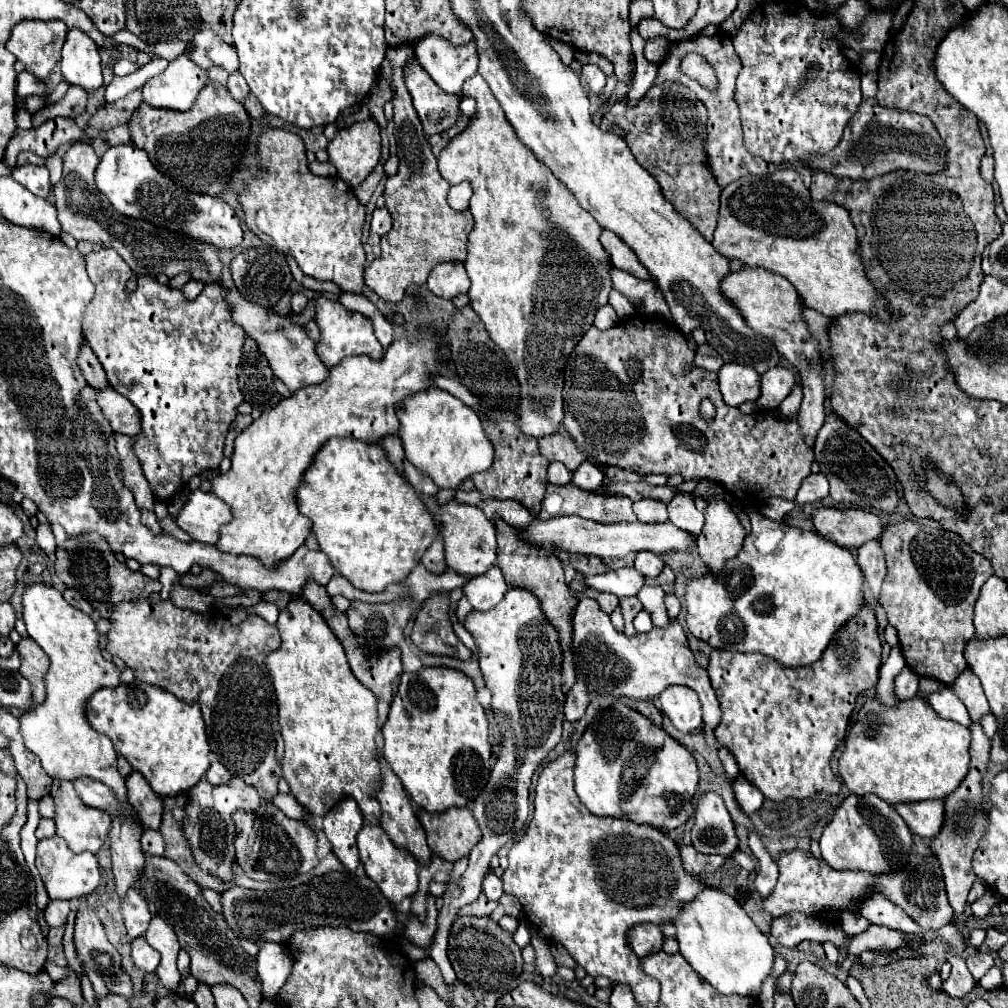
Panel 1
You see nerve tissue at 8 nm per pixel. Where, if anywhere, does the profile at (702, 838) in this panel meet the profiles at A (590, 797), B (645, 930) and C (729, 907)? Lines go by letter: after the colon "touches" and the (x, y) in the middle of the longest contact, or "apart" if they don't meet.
A: touches (693, 811)
B: apart
C: apart

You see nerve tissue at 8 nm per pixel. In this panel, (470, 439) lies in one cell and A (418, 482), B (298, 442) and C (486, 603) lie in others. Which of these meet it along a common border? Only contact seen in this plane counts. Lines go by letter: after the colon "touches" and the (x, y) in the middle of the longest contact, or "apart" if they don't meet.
A: touches (423, 473)
B: touches (405, 398)
C: apart

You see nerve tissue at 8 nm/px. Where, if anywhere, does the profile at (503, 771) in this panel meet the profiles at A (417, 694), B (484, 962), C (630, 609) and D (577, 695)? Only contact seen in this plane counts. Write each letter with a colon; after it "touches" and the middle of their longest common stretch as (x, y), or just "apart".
A: touches (485, 783)
B: touches (447, 953)
C: apart
D: touches (564, 706)

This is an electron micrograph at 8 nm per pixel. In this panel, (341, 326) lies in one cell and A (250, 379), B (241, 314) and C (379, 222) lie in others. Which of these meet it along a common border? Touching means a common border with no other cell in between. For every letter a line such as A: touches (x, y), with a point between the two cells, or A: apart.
A: apart
B: touches (319, 357)
C: apart

